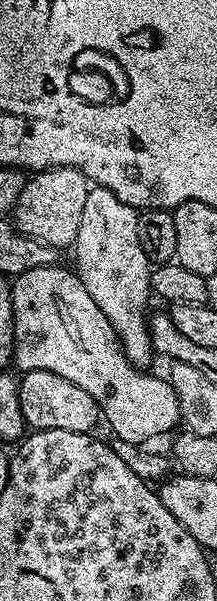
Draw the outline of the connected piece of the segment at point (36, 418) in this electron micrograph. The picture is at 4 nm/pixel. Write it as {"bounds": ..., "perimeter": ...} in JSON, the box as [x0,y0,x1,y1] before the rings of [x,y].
{"bounds":[16,369,100,433],"perimeter":[[[27,369],[21,374],[22,382],[18,385],[16,409],[21,420],[31,430],[51,429],[52,431],[76,431],[90,433],[100,425],[100,414],[96,399],[84,391],[84,387],[76,387],[76,383],[68,383],[60,375],[52,375],[52,371]]]}

